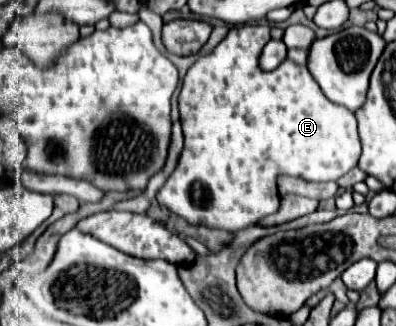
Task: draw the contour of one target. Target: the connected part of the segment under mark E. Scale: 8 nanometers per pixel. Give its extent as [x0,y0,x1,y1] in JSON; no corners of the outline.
[157,24,361,232]

